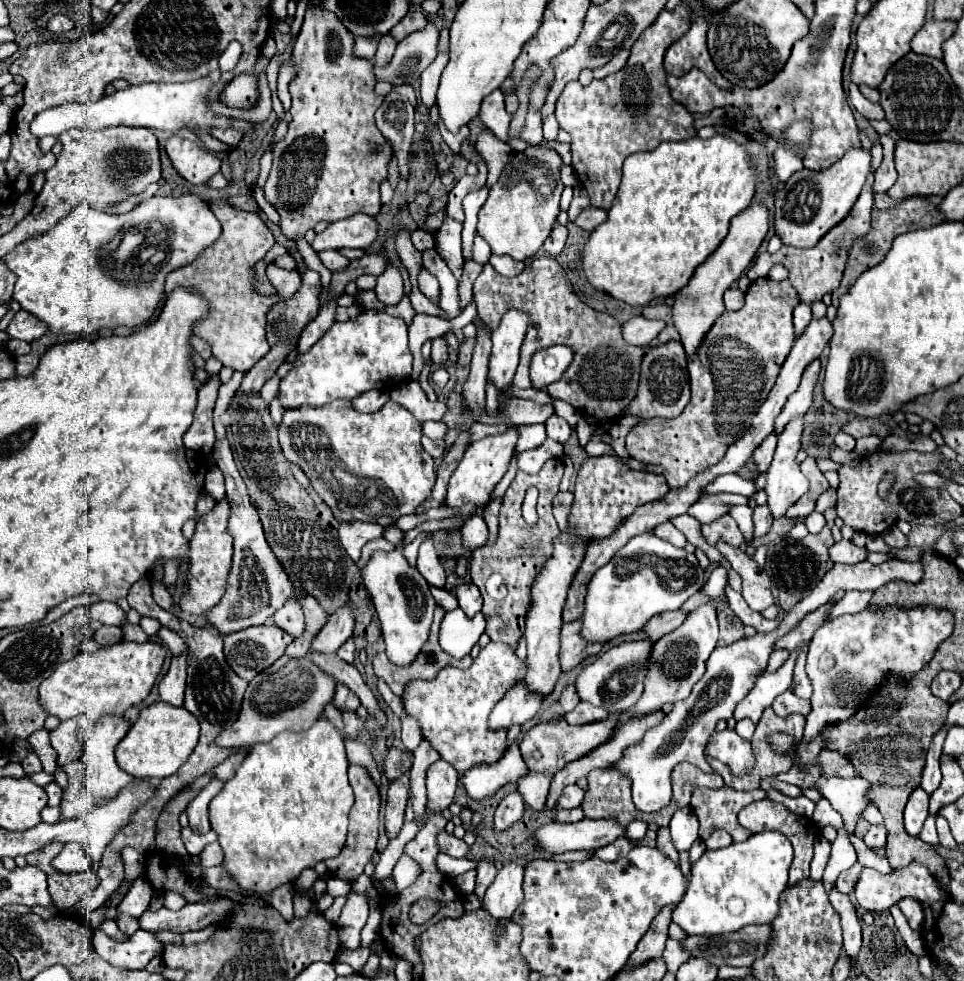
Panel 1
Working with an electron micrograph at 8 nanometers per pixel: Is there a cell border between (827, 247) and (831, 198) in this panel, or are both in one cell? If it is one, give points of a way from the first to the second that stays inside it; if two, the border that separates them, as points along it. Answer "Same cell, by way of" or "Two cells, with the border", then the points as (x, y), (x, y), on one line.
Two cells, with the border (788, 245), (798, 248), (814, 247), (825, 233), (828, 233), (851, 212), (855, 203), (859, 200), (867, 181)

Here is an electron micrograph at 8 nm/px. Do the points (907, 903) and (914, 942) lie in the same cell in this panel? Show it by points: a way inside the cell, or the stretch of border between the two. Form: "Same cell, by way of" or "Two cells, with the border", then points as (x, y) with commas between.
Two cells, with the border (898, 904), (901, 911), (903, 912), (903, 915), (905, 915), (905, 917), (907, 918), (907, 921), (909, 922), (911, 929), (915, 931), (920, 931)

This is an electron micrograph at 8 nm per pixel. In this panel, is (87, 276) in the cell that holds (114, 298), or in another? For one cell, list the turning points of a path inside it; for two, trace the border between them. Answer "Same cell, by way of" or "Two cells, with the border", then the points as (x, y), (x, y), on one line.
Same cell, by way of (99, 289)

